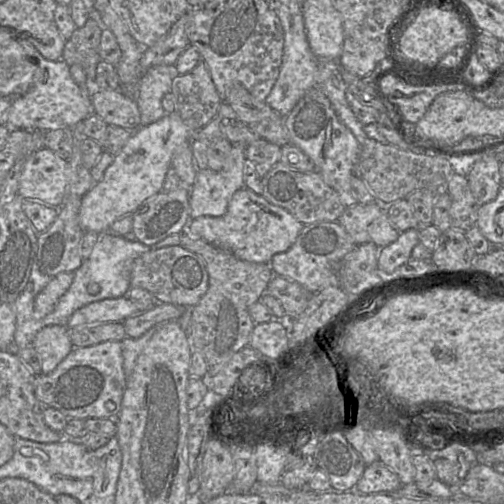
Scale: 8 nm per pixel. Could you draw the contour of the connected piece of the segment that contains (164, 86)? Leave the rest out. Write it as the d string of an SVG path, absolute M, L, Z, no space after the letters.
M175 65L153 66L144 72L138 85L131 89L129 93L135 98L140 111L140 126L147 126L167 114L162 107L162 98L165 94L170 93L172 81L177 75L179 75L179 72Z

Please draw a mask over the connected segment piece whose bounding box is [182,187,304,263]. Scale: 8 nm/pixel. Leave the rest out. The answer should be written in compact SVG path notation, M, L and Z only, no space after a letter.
M243 187L233 195L224 215L191 219L182 233L188 233L192 237L198 237L226 249L240 260L270 263L275 254L287 251L294 244L303 226L286 209L268 202L262 195Z

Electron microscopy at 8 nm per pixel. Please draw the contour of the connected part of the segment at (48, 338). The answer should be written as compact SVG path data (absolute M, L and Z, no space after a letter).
M61 325L41 329L33 341L33 347L40 356L43 375L51 373L74 348L68 327Z

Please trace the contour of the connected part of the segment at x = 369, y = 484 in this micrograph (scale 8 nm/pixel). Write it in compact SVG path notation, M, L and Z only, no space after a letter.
M380 461L373 462L357 482L354 491L362 494L393 492L402 486L399 477Z

